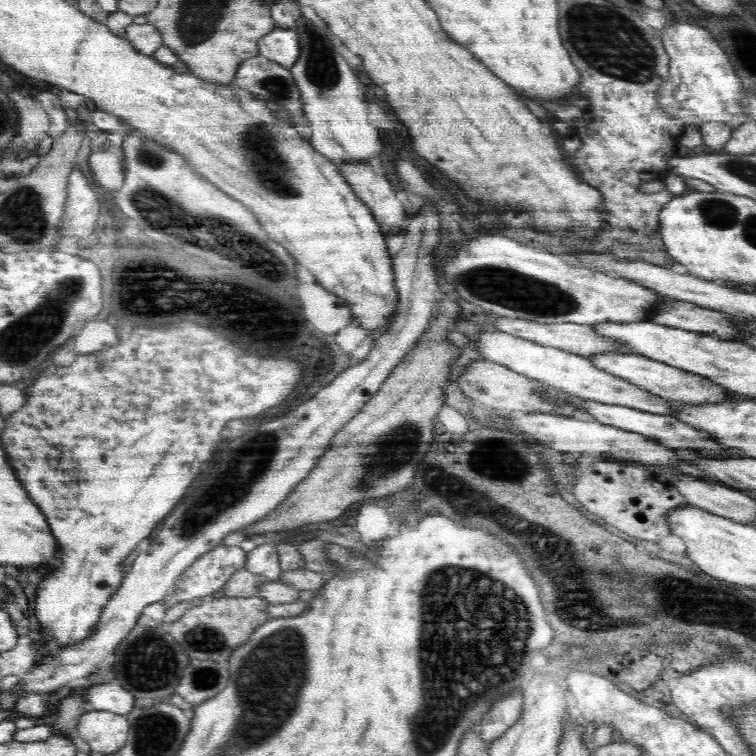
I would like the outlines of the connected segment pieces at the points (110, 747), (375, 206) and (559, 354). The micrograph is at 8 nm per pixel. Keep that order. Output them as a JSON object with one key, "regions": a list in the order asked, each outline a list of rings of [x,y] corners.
{"regions":[[[[87,711],[79,717],[74,735],[83,738],[92,751],[107,755],[125,745],[128,720],[114,712]]],[[[346,163],[339,167],[339,172],[373,213],[376,222],[390,228],[387,233],[390,237],[403,234],[402,224],[407,220],[406,209],[396,197],[392,184],[383,174],[376,174],[369,164]]],[[[498,330],[480,332],[478,336],[472,338],[472,341],[476,341],[478,344],[477,350],[482,355],[483,360],[506,365],[514,372],[546,383],[555,392],[570,394],[578,399],[594,400],[602,404],[616,404],[652,414],[670,415],[672,401],[656,396],[626,379],[610,374],[610,372],[598,369],[588,357],[566,352],[559,348],[542,346]]]]}

